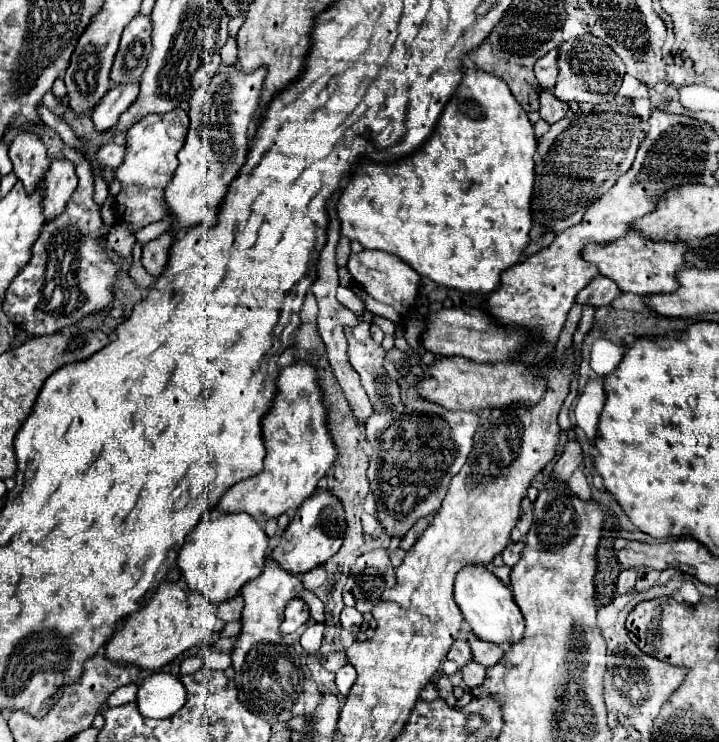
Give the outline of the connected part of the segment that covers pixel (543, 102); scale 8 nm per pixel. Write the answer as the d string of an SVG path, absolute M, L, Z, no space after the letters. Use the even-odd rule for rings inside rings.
M551 89L539 93L539 115L541 115L541 119L545 119L549 125L553 125L559 119L563 119L565 113L567 113L567 103L559 101Z

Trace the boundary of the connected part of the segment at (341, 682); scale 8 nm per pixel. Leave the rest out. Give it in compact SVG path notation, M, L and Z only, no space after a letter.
M351 663L345 665L345 667L341 667L341 669L335 673L335 685L337 685L337 689L339 689L341 695L347 695L353 683L355 683L355 669L353 669Z

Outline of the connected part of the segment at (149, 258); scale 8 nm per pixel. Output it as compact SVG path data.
M163 233L159 239L149 241L147 245L143 245L143 267L149 275L153 275L155 279L163 273L163 269L167 267L169 261L169 249L175 243L175 237L171 233Z

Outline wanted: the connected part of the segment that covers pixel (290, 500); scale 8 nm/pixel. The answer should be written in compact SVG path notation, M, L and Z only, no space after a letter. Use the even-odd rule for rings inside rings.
M295 363L281 371L277 379L275 399L261 421L265 441L265 469L239 485L233 485L217 503L221 513L249 513L253 519L277 519L297 507L315 493L317 481L327 473L337 457L337 449L327 431L327 415L317 385L315 367Z

